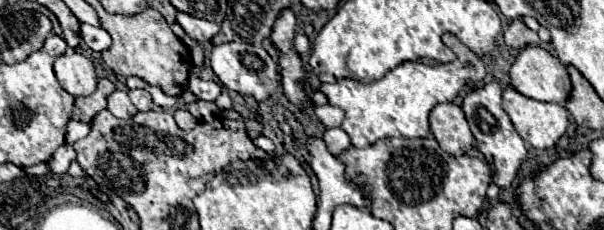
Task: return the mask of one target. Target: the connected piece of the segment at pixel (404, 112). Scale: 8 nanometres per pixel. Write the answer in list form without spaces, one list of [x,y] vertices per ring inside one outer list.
[[[450,32],[444,34],[442,38],[446,38],[446,46],[450,46],[458,54],[454,62],[446,64],[402,62],[376,82],[338,80],[336,84],[322,84],[320,90],[328,96],[328,102],[346,112],[346,118],[340,128],[350,136],[356,148],[366,148],[380,138],[430,136],[428,124],[430,110],[440,102],[452,102],[466,84],[482,82],[486,78],[486,64],[478,54],[474,54],[462,40],[458,40]]]

